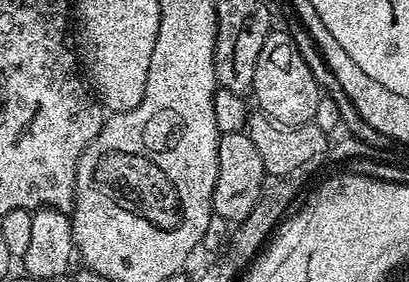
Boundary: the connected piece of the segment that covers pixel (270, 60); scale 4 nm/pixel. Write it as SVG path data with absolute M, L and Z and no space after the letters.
M272 30L268 38L264 38L260 58L256 58L252 96L258 99L257 107L277 124L296 126L309 124L314 119L316 106L322 101L323 93L318 92L318 80L306 60L307 57L297 50L296 42L286 30Z

